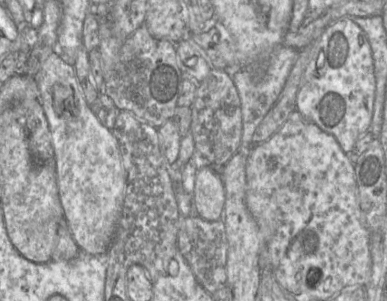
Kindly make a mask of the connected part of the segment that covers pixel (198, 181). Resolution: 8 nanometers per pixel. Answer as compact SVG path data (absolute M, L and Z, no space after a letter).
M210 165L200 167L196 173L193 192L195 213L207 220L222 217L225 204L225 188L221 175Z

